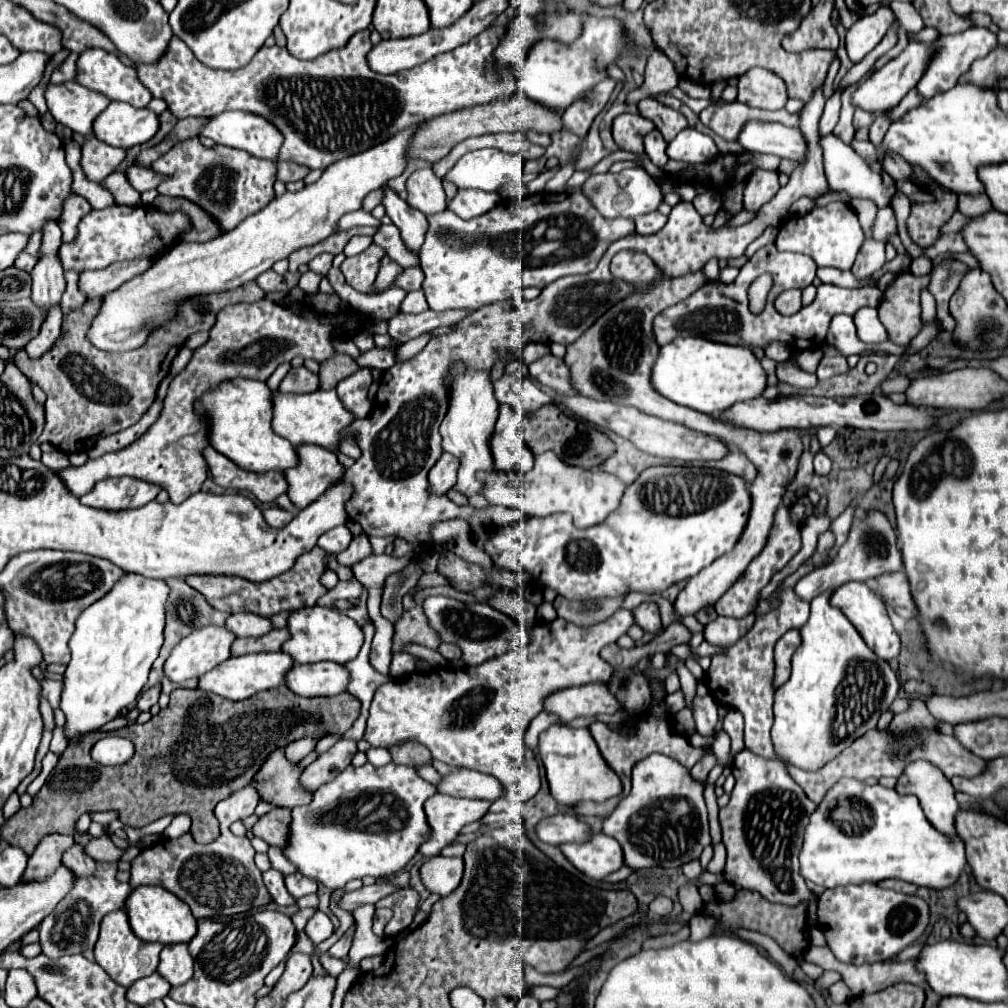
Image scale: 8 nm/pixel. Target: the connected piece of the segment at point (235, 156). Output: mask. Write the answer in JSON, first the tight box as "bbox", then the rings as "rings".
{"bbox":[152,137,274,233],"rings":[[[198,137],[174,145],[166,155],[152,163],[152,171],[166,177],[158,185],[160,195],[184,197],[200,205],[220,225],[220,233],[228,233],[228,229],[234,229],[242,219],[264,209],[274,199],[274,161],[256,159],[246,151],[236,151],[224,145],[206,149],[204,145],[200,145]]]}

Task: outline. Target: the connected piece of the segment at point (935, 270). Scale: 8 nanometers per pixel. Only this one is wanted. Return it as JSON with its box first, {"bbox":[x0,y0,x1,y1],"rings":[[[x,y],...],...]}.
{"bbox":[928,261,966,331],"rings":[[[944,261],[938,267],[932,267],[930,271],[930,283],[928,283],[928,291],[934,295],[936,299],[936,319],[942,325],[942,331],[952,331],[954,329],[954,319],[948,311],[948,301],[950,297],[956,293],[964,273],[966,273],[966,263],[962,261]]]}

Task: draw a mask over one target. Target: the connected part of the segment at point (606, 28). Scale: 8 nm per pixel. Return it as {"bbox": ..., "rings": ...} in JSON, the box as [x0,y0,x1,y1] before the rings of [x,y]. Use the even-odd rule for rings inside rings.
{"bbox":[516,15,626,113],"rings":[[[594,15],[584,17],[584,31],[582,37],[576,39],[572,45],[562,45],[550,39],[538,41],[528,55],[526,67],[517,76],[516,92],[526,93],[530,99],[564,113],[580,95],[592,89],[596,83],[608,77],[606,67],[608,63],[616,63],[618,55],[626,47],[624,27],[616,19],[600,19]]]}

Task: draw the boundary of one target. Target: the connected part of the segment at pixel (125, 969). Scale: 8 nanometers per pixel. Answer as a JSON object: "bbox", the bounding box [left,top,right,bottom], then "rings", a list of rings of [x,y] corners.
{"bbox":[94,911,164,987],"rings":[[[112,911],[102,919],[102,929],[100,929],[100,937],[98,937],[94,953],[96,953],[96,963],[112,977],[112,981],[116,981],[122,987],[128,987],[134,981],[156,973],[158,955],[160,955],[162,947],[164,945],[160,945],[160,943],[144,943],[144,941],[140,941],[132,933],[126,913],[124,911]]]}

